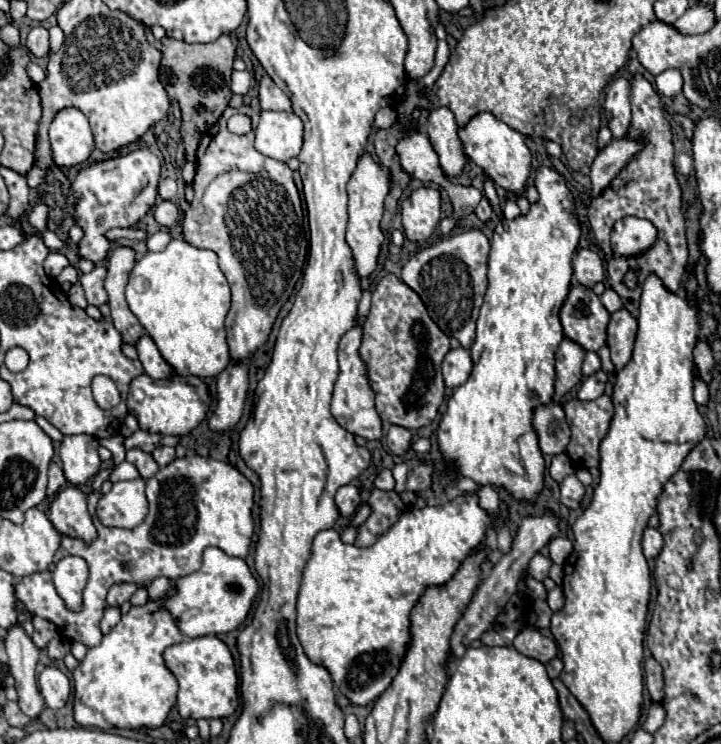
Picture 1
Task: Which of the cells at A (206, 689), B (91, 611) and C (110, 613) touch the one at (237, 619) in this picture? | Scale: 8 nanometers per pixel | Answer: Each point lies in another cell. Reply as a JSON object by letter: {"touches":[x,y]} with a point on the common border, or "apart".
{"A":{"touches":[201,636]},"B":{"touches":[202,558]},"C":"apart"}

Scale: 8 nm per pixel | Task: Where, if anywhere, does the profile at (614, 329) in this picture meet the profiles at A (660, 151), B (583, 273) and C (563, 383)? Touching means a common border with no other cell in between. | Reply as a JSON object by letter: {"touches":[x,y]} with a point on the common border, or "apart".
{"A":{"touches":[630,312]},"B":"apart","C":"apart"}

